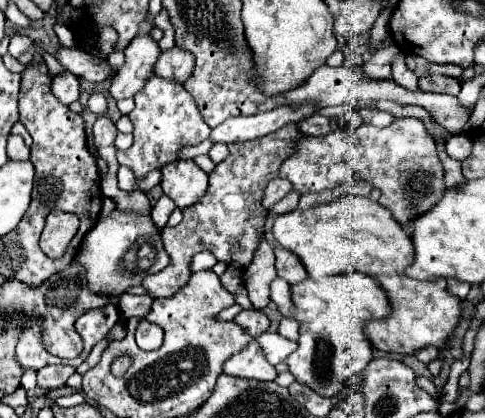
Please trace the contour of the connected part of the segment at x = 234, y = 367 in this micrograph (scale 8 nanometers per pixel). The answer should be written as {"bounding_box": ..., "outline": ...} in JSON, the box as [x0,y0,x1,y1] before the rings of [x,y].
{"bounding_box":[223,342,277,380],"outline":[[[249,342],[243,350],[233,354],[223,364],[223,374],[247,380],[275,380],[277,376],[275,368],[265,360],[265,356],[261,356],[257,342]]]}

